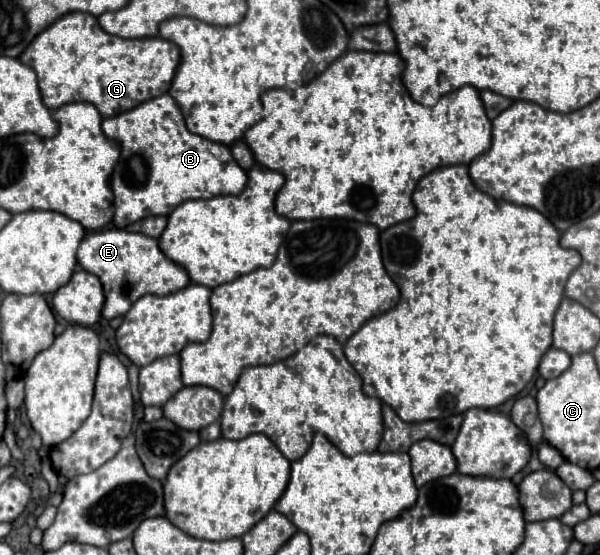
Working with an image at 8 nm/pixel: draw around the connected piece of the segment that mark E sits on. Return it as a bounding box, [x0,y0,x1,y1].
[77,228,191,320]

